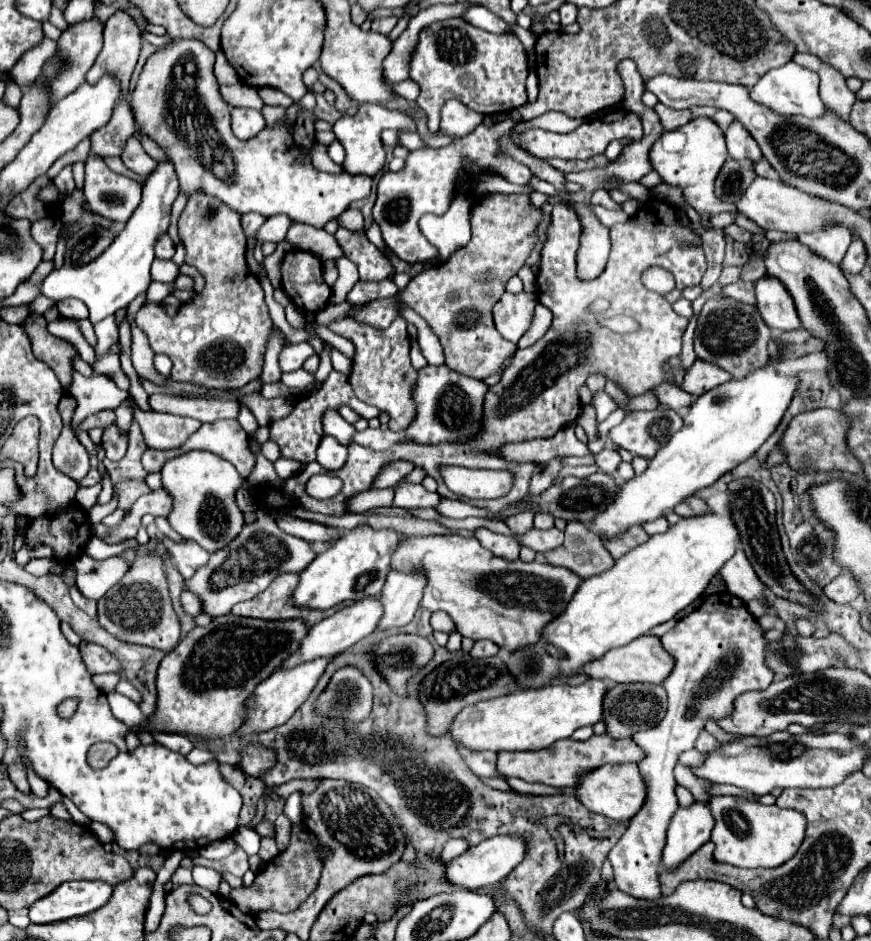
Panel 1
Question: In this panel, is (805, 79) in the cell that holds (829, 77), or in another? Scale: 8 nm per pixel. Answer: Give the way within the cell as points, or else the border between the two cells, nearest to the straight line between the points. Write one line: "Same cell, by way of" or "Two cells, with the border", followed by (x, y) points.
Two cells, with the border (793, 61), (818, 73), (820, 77), (819, 95), (827, 109)

